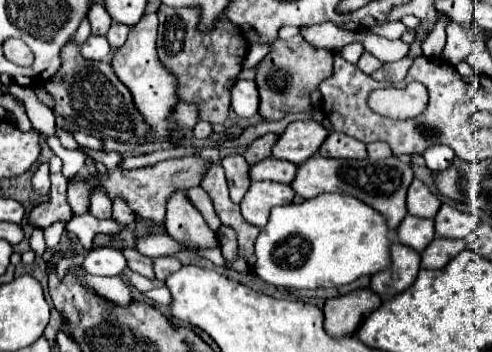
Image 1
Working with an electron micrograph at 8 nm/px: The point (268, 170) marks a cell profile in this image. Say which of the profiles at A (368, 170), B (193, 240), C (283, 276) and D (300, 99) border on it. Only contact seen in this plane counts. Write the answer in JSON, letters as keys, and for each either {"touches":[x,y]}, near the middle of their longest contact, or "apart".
{"A":{"touches":[295,175]},"B":"apart","C":"apart","D":"apart"}

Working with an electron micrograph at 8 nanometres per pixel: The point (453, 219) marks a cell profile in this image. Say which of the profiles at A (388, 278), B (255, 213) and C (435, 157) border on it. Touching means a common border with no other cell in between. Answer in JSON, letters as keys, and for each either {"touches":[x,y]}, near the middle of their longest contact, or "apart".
{"A":"apart","B":"apart","C":"apart"}

